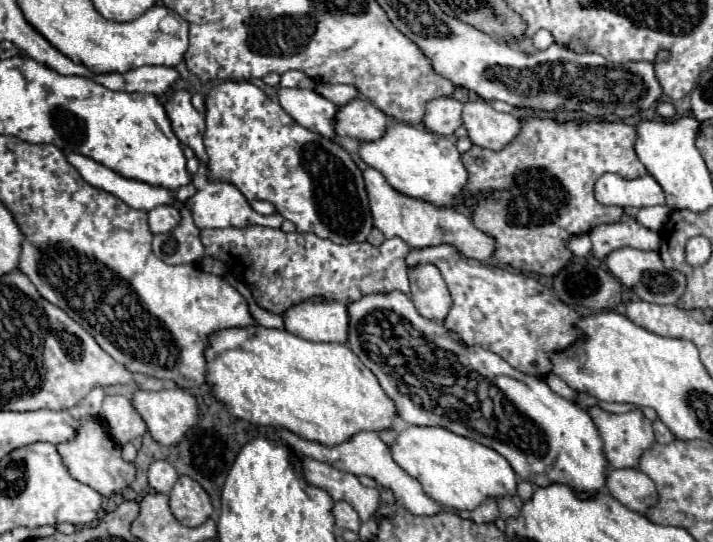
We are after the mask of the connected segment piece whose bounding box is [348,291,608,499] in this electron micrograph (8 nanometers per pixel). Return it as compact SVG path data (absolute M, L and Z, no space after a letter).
M400 291L366 295L360 301L348 303L348 313L348 347L378 377L382 389L394 399L400 419L412 425L444 427L456 435L476 439L478 443L498 451L512 465L516 475L534 487L564 483L572 487L580 499L592 499L592 495L604 491L608 461L592 417L586 409L556 395L542 377L522 375L496 353L464 345L456 333L436 321L420 317L410 297Z

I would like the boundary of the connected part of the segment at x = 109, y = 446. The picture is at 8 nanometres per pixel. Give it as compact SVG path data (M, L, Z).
M100 419L96 421L88 421L84 423L78 431L74 441L62 443L58 445L58 453L62 455L70 475L74 479L78 479L80 483L96 489L100 495L104 497L112 497L112 495L120 495L126 487L132 485L134 477L136 477L136 467L134 463L128 463L122 459L122 449L120 445L116 445L110 435L108 429L104 429L104 423Z

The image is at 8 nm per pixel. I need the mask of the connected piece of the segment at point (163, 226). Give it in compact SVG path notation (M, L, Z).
M160 205L160 207L154 207L152 211L148 211L148 223L150 223L150 231L154 235L172 231L174 227L178 227L180 219L182 219L180 211L172 205Z

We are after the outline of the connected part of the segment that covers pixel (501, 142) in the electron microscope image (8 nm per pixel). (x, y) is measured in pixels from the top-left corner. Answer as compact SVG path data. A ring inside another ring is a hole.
M468 101L462 111L464 127L474 145L492 151L504 149L520 133L522 121L510 113L498 113L488 101Z

